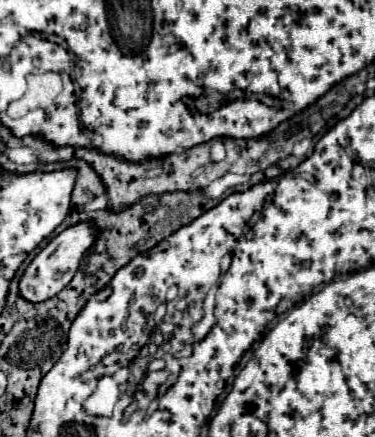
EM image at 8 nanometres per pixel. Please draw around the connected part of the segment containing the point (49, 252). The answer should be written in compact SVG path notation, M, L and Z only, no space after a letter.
M80 221L68 229L64 229L62 233L58 233L28 265L28 269L24 271L22 279L20 279L20 295L32 303L42 303L50 297L54 297L56 293L60 293L76 275L82 257L86 255L86 251L94 245L98 237L98 227L92 221Z

